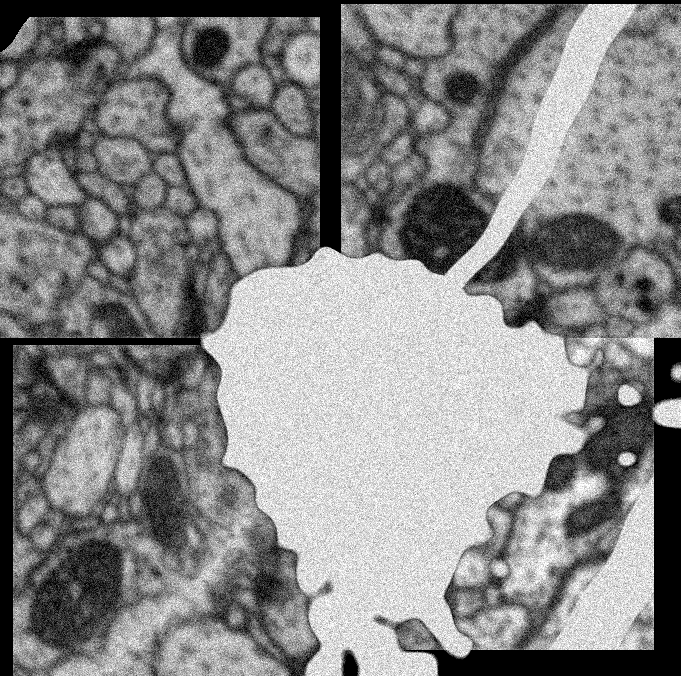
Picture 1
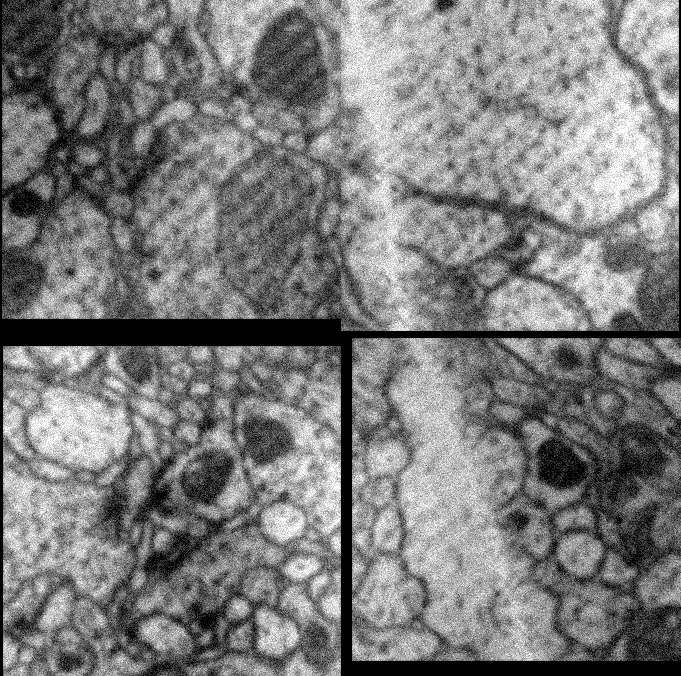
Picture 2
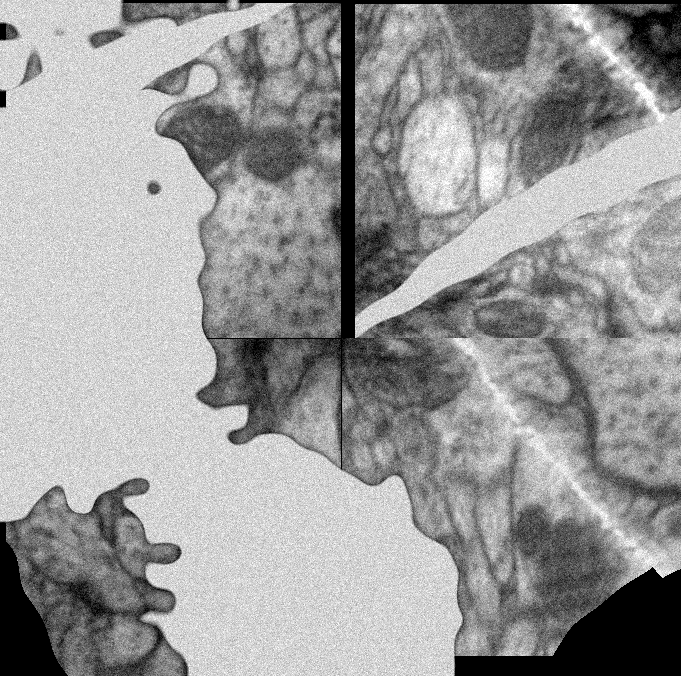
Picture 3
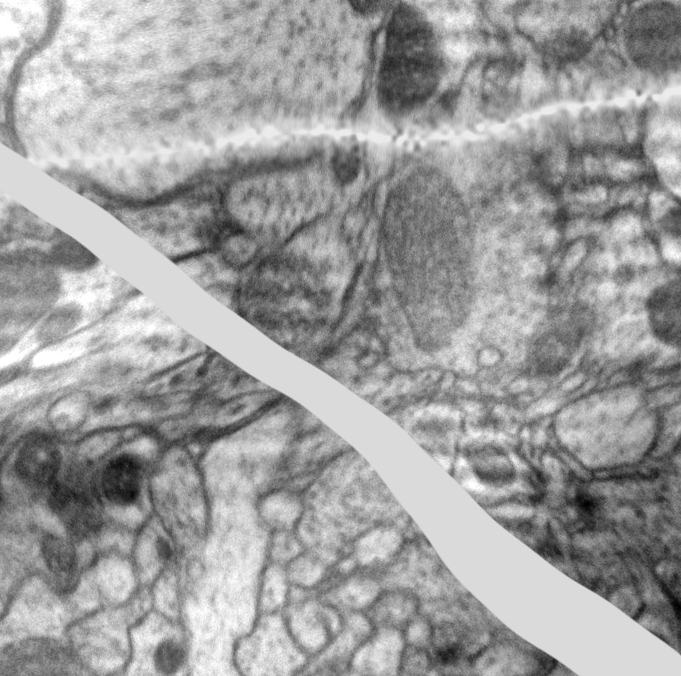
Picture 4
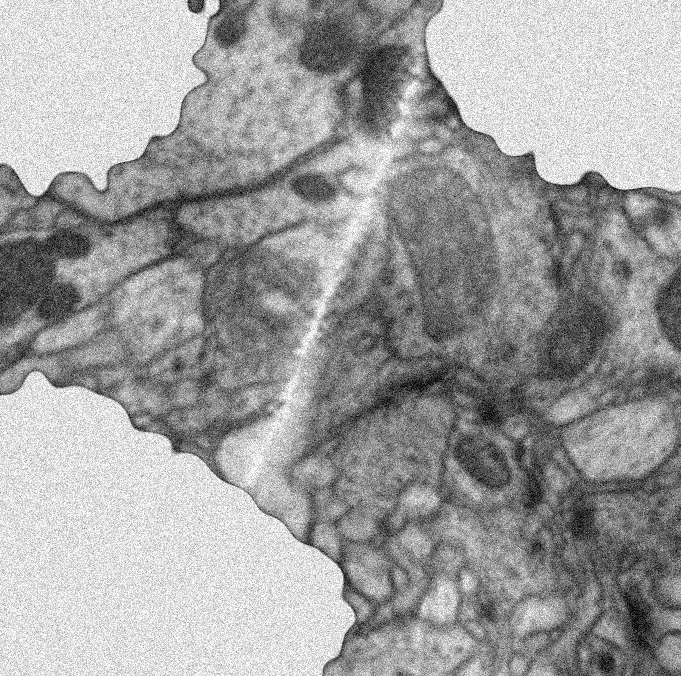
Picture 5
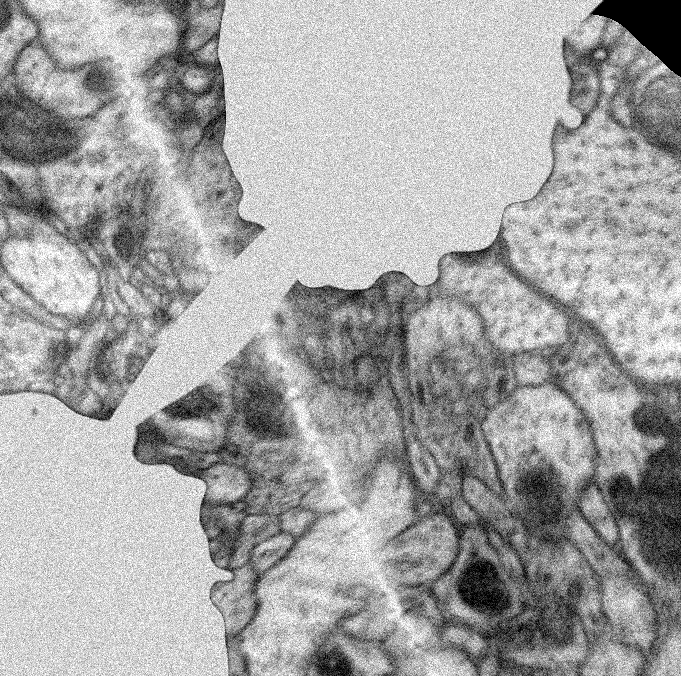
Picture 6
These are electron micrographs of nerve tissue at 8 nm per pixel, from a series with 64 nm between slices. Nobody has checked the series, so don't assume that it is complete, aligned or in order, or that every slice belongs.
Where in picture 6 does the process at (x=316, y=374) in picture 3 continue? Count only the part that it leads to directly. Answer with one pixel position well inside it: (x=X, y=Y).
(x=319, y=580)

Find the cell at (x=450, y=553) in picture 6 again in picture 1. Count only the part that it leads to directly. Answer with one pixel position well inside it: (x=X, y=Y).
(x=291, y=163)

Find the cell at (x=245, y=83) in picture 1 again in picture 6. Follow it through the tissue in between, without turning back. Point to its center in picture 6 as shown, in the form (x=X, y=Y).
(x=369, y=623)

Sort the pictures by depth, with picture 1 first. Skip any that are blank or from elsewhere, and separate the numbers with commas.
1, 3, 5, 4, 2, 6

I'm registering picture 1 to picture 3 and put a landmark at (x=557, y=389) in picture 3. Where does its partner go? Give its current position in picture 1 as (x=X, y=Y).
(x=514, y=619)

